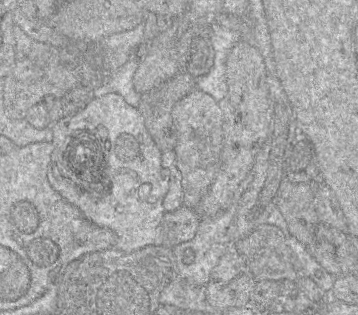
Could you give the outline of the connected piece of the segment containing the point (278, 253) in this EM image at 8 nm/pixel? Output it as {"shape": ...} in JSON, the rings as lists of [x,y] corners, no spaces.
{"shape":[[[268,223],[260,225],[251,234],[235,242],[233,248],[246,260],[256,281],[291,280],[296,282],[299,278],[292,264],[292,250],[283,232],[275,225]]]}

